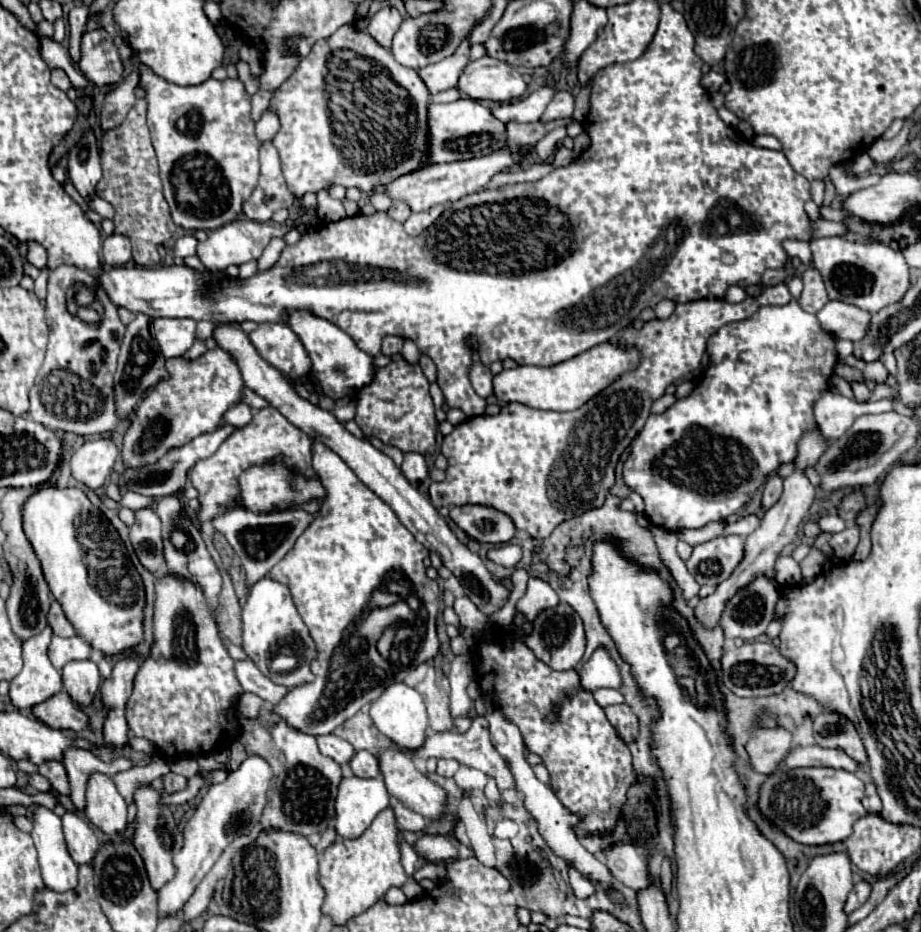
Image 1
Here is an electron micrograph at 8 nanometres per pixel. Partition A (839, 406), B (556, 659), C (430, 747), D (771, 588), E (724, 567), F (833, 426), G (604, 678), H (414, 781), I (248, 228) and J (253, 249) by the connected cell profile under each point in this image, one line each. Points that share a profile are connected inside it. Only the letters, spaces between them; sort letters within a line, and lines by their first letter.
A F
B
C
D
E
G
H
I J

